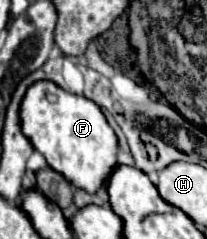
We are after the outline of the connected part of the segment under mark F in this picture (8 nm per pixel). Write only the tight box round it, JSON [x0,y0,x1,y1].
[20,80,118,194]

